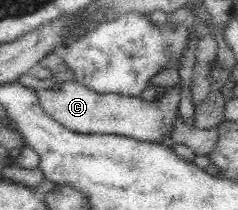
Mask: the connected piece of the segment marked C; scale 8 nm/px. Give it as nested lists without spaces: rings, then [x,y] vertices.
[[[58,81],[51,88],[37,91],[37,96],[44,113],[60,123],[62,128],[74,133],[116,134],[140,141],[159,143],[163,135],[170,137],[179,114],[180,92],[180,87],[167,88],[161,98],[149,102],[141,96],[100,94],[76,81]]]

